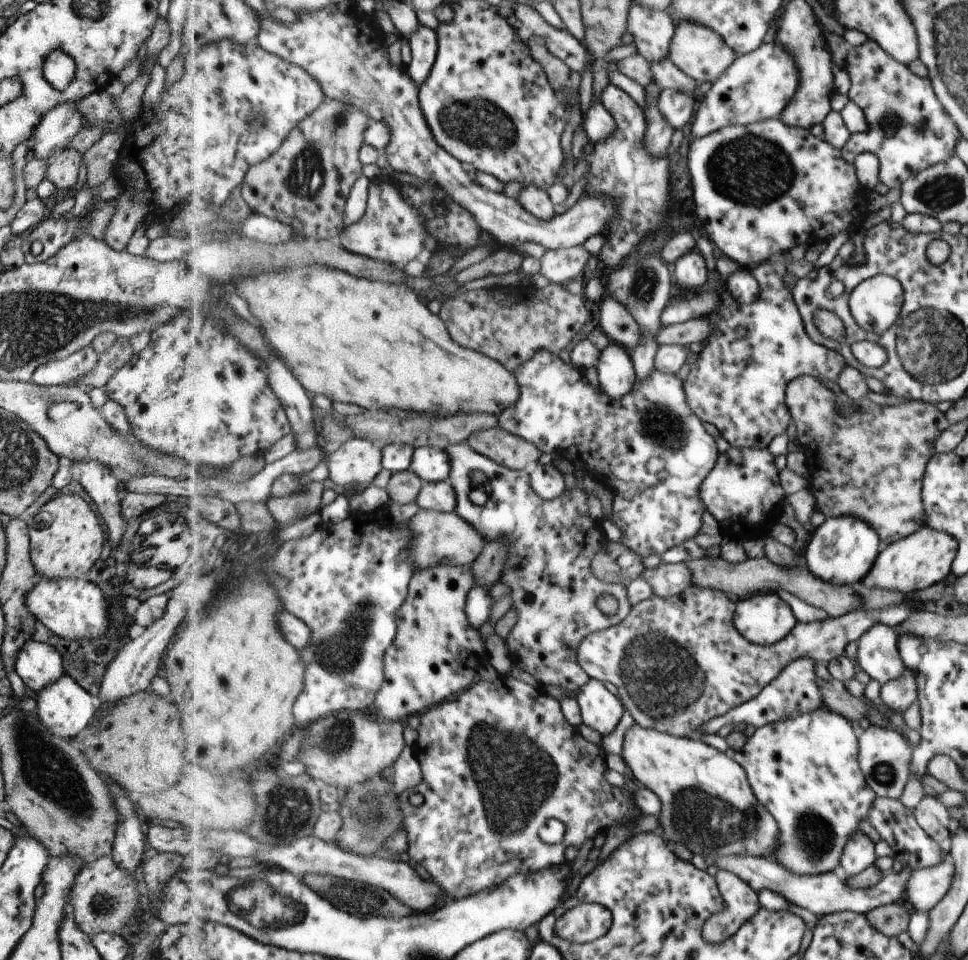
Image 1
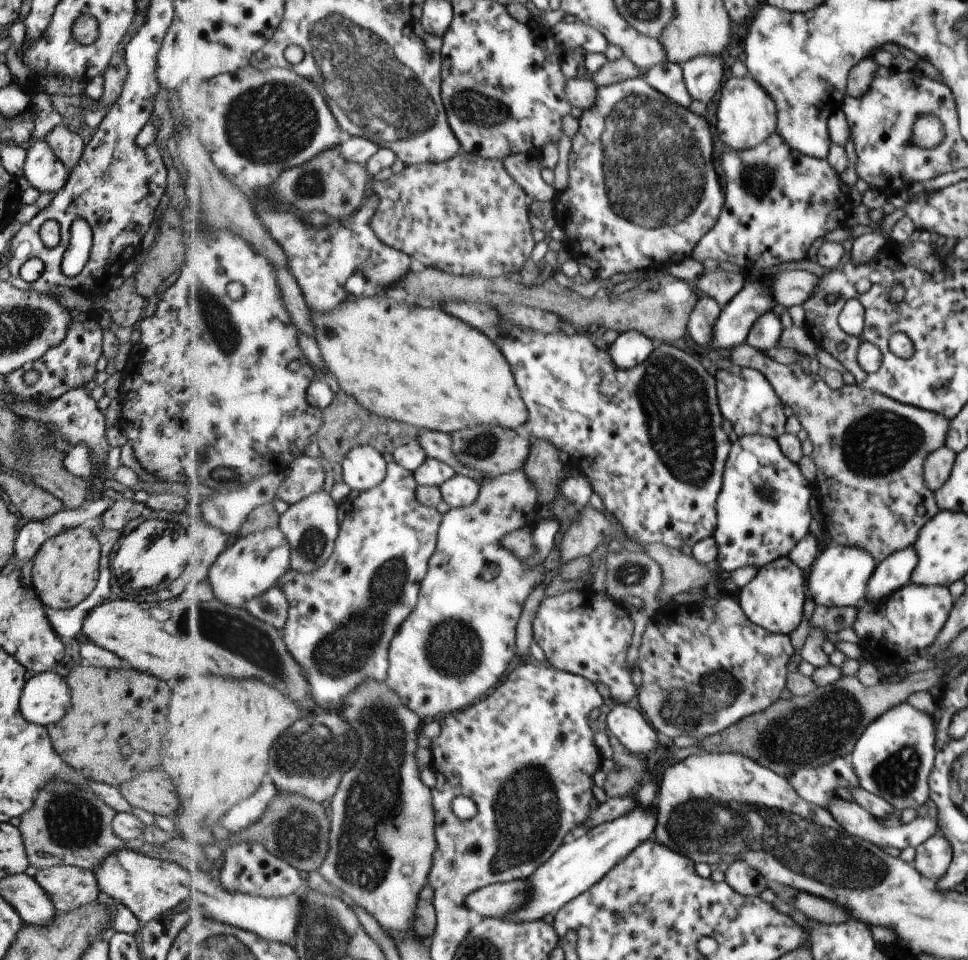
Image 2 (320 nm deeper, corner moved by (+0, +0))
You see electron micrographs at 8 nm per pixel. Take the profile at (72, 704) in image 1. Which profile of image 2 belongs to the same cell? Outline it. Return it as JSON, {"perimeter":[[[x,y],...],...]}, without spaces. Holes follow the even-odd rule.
{"perimeter":[[[51,671],[37,674],[24,683],[18,706],[25,721],[45,727],[63,718],[69,700],[64,678]]]}

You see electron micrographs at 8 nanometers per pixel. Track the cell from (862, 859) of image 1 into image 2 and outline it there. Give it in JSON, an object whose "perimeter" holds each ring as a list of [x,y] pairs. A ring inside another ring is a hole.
{"perimeter":[[[839,797],[833,800],[829,811],[849,834],[853,834],[853,836],[857,836],[857,838],[865,840],[865,842],[876,845],[877,848],[882,850],[889,847],[895,848],[899,852],[907,847],[915,849],[921,842],[925,842],[927,838],[930,838],[937,832],[935,825],[936,820],[929,818],[927,815],[917,816],[913,818],[911,822],[907,822],[907,824],[879,824],[870,813],[865,812],[865,810],[860,808],[856,803],[851,802],[851,800],[843,800],[843,798]]]}

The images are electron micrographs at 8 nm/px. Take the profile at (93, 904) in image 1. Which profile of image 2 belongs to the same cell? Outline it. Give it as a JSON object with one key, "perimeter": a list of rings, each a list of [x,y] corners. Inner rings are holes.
{"perimeter":[[[53,866],[37,870],[35,882],[45,888],[57,912],[65,914],[83,904],[95,902],[99,894],[92,871],[69,866]]]}

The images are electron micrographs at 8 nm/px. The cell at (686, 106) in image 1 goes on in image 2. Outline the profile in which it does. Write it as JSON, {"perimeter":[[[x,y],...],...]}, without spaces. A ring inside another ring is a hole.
{"perimeter":[[[697,56],[682,66],[685,86],[694,100],[709,102],[723,87],[725,62],[721,56]]]}

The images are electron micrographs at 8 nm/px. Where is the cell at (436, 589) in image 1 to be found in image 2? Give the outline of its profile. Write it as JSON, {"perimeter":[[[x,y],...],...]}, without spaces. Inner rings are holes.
{"perimeter":[[[517,470],[517,472],[506,473],[483,480],[480,488],[480,496],[477,501],[470,506],[460,508],[450,508],[443,516],[443,522],[438,533],[437,551],[433,554],[432,560],[429,560],[429,572],[423,582],[421,582],[420,600],[418,606],[409,616],[409,619],[401,626],[400,631],[396,635],[396,639],[392,641],[390,652],[390,668],[386,684],[389,688],[393,688],[397,692],[397,696],[401,698],[401,702],[413,710],[417,716],[423,718],[427,722],[427,718],[439,718],[445,714],[452,714],[477,704],[484,700],[491,690],[495,690],[495,686],[499,686],[501,678],[506,678],[505,674],[509,672],[511,662],[515,662],[517,654],[517,626],[521,619],[527,598],[531,596],[533,590],[545,578],[545,566],[539,568],[529,568],[523,559],[517,558],[513,552],[509,552],[507,548],[501,546],[501,540],[516,532],[518,529],[526,528],[534,524],[533,516],[537,514],[537,502],[539,502],[539,490],[537,486],[529,480],[525,470]]]}

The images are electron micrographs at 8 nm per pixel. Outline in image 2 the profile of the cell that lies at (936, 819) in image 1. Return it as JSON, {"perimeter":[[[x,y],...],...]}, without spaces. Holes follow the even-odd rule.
{"perimeter":[[[934,833],[915,848],[915,859],[911,862],[917,873],[926,880],[939,880],[952,860],[952,848],[945,838]]]}

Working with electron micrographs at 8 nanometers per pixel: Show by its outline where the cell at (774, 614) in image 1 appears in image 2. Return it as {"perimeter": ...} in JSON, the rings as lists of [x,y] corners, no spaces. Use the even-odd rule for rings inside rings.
{"perimeter":[[[783,556],[770,563],[768,567],[759,569],[757,578],[740,590],[737,599],[743,612],[755,625],[773,634],[789,635],[799,628],[805,616],[803,610],[807,600],[805,584],[808,584],[808,580],[805,580],[803,569],[788,556]]]}

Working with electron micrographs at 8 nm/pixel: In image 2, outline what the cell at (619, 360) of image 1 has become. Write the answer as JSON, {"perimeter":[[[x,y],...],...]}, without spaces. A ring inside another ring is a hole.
{"perimeter":[[[633,330],[621,333],[613,344],[608,345],[607,350],[619,368],[632,370],[644,364],[649,356],[652,356],[657,345],[643,332]]]}

